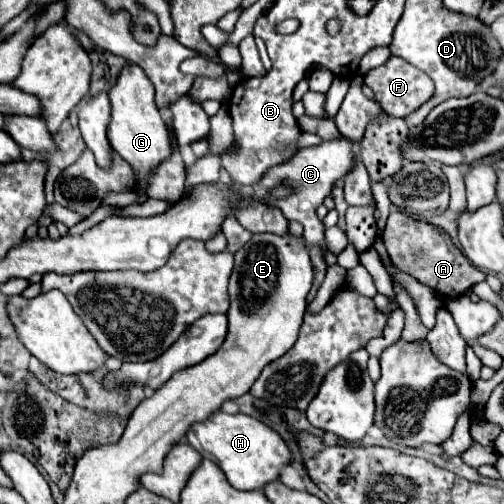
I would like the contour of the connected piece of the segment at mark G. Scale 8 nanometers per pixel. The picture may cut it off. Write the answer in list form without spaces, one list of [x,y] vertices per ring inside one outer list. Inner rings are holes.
[[[126,62],[122,66],[116,84],[110,88],[110,106],[112,106],[112,114],[108,124],[108,140],[112,148],[136,170],[138,186],[146,190],[146,178],[152,172],[152,166],[168,158],[172,150],[170,150],[168,130],[154,104],[152,82],[148,82],[148,76],[140,66],[132,62]]]

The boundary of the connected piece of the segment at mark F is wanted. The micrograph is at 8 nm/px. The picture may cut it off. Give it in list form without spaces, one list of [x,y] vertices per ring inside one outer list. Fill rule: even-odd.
[[[390,56],[390,60],[374,70],[370,70],[364,76],[364,84],[368,88],[372,88],[374,92],[374,100],[392,116],[398,118],[406,118],[408,114],[412,114],[412,110],[418,110],[432,94],[430,94],[430,78],[426,74],[422,74],[418,68],[414,68],[412,64],[408,64],[404,58],[398,56]]]

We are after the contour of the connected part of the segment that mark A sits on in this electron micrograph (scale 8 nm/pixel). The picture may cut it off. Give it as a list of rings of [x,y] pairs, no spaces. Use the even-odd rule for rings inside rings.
[[[400,210],[390,212],[386,228],[382,232],[382,242],[396,268],[414,276],[418,282],[430,286],[442,300],[462,296],[466,288],[472,288],[486,276],[472,262],[468,262],[468,258],[464,258],[464,254],[452,244],[450,236],[442,228],[436,228],[422,220],[414,220],[412,216]]]

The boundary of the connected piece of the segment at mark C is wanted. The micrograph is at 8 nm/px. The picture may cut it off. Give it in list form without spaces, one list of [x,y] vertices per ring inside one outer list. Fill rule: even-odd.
[[[342,136],[338,140],[328,140],[308,150],[300,150],[290,160],[266,170],[266,174],[252,186],[252,196],[266,206],[280,208],[286,220],[298,220],[304,226],[304,240],[308,248],[314,244],[324,246],[324,224],[318,220],[316,208],[332,192],[332,184],[350,172],[354,156],[356,156],[356,148],[358,144]],[[280,184],[292,188],[292,194],[288,194],[286,198],[270,198],[270,190],[274,190]]]

